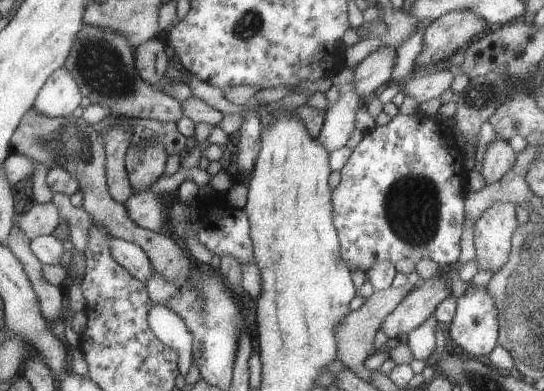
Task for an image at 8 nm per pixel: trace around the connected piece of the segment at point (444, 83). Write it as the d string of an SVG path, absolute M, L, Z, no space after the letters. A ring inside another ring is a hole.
M435 71L427 76L412 78L405 84L403 92L417 103L440 99L453 84L455 74L450 71Z

